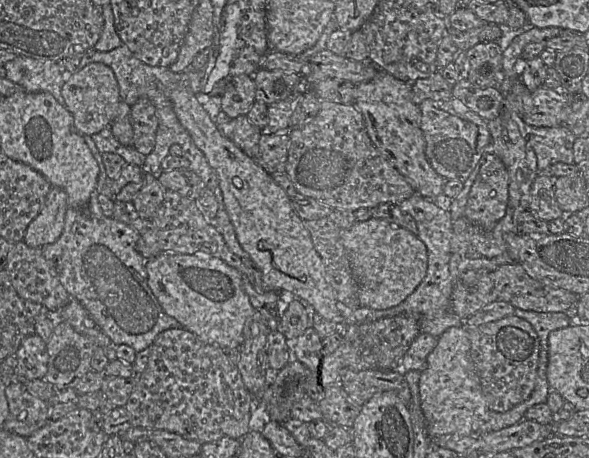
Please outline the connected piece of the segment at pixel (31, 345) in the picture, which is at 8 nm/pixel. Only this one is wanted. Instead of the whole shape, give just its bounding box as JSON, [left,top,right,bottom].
[17,332,49,378]

